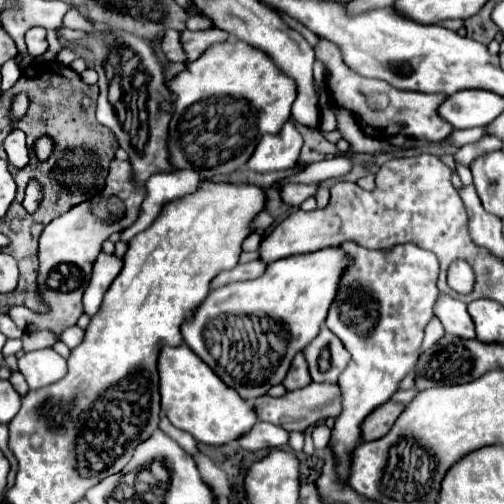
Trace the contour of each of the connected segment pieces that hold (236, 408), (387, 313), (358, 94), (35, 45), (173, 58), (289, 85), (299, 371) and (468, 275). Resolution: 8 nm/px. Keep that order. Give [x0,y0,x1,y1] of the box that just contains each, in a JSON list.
[[159,346,257,446],[325,242,439,484],[315,38,453,142],[25,28,47,56],[163,30,187,64],[167,38,297,178],[283,354,311,390],[447,260,475,294]]

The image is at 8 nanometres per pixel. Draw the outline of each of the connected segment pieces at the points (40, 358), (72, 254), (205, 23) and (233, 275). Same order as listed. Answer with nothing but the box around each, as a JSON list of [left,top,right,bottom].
[[17,348,67,390],[9,160,143,334],[187,14,213,30],[211,260,267,290]]

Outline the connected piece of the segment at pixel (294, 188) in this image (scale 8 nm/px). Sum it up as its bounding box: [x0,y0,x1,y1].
[281,182,319,208]

